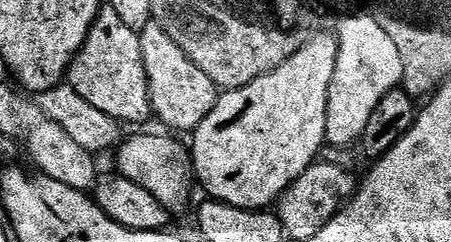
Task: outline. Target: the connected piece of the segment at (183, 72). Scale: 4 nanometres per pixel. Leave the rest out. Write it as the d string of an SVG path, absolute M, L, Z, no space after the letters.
M149 22L139 33L141 35L141 51L143 52L143 68L147 72L147 80L149 81L152 117L158 118L166 126L162 127L169 132L177 132L173 130L186 130L186 132L196 130L198 124L209 115L211 108L215 108L219 97L219 88L211 80L211 76L207 76L207 72L199 69L185 55L181 46L175 44L175 40L171 40L171 36L167 36L167 32L163 32L163 28L158 22Z

